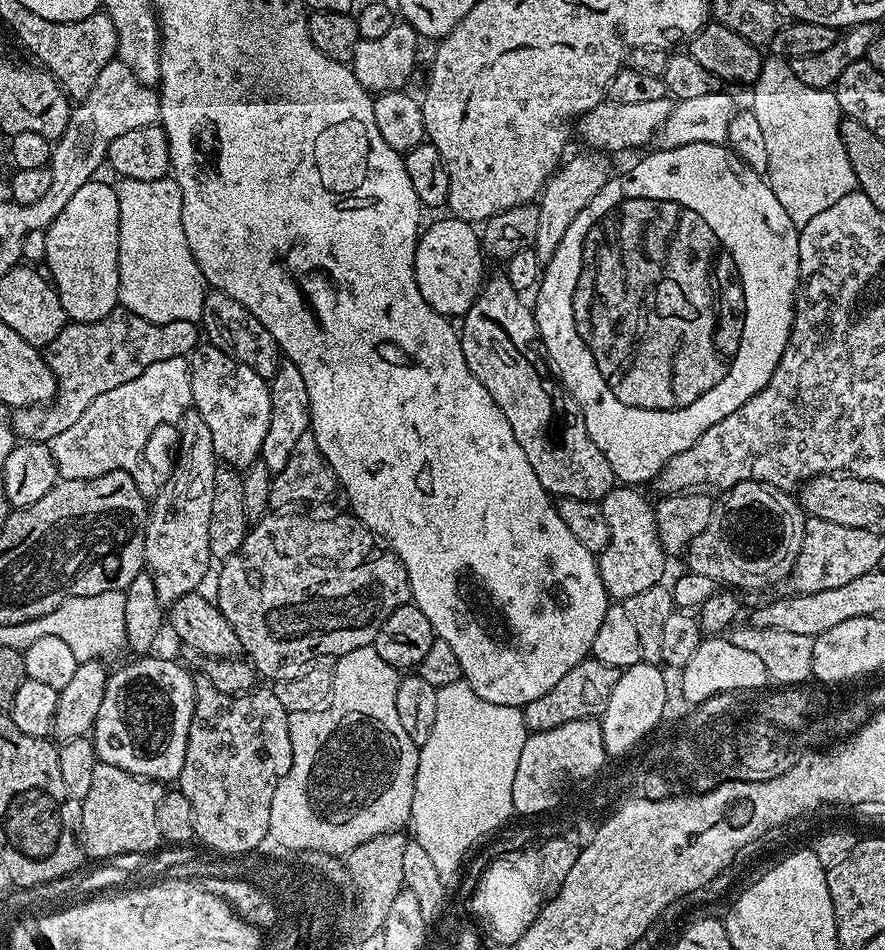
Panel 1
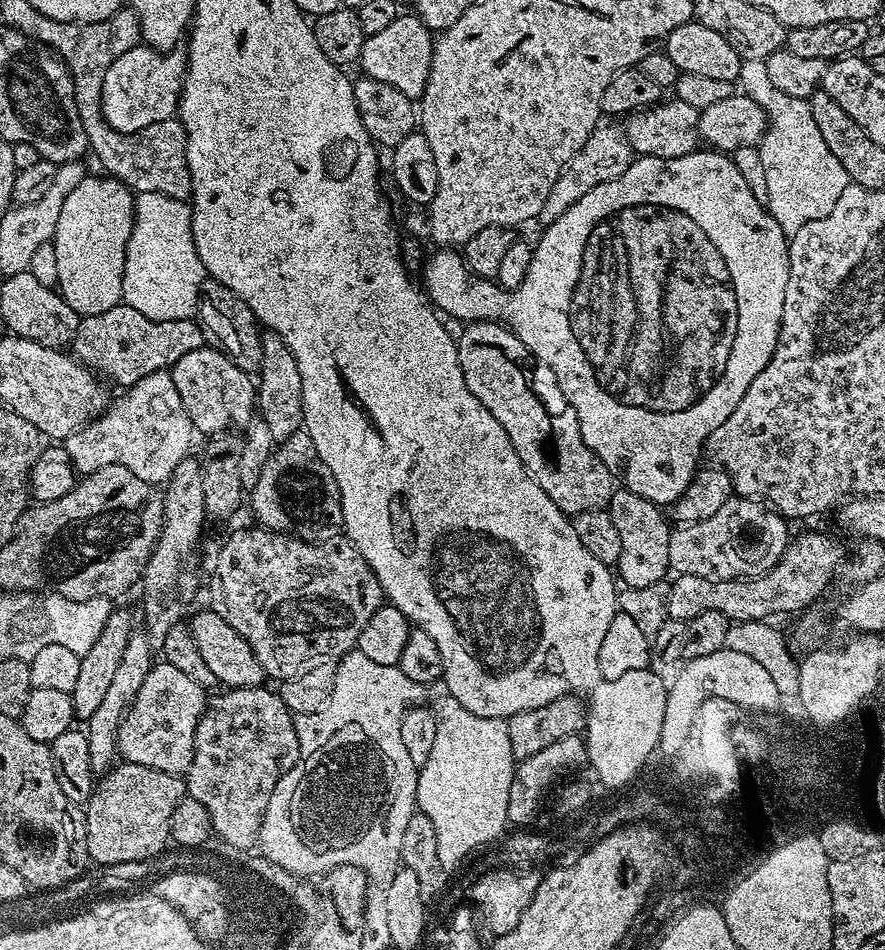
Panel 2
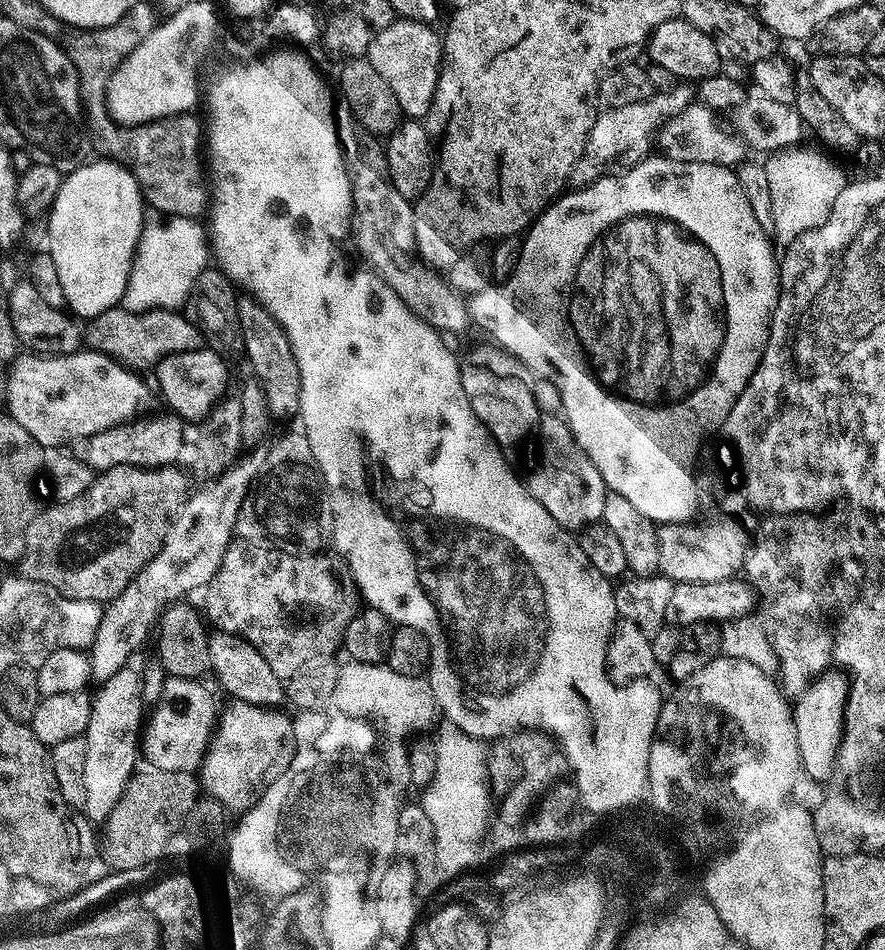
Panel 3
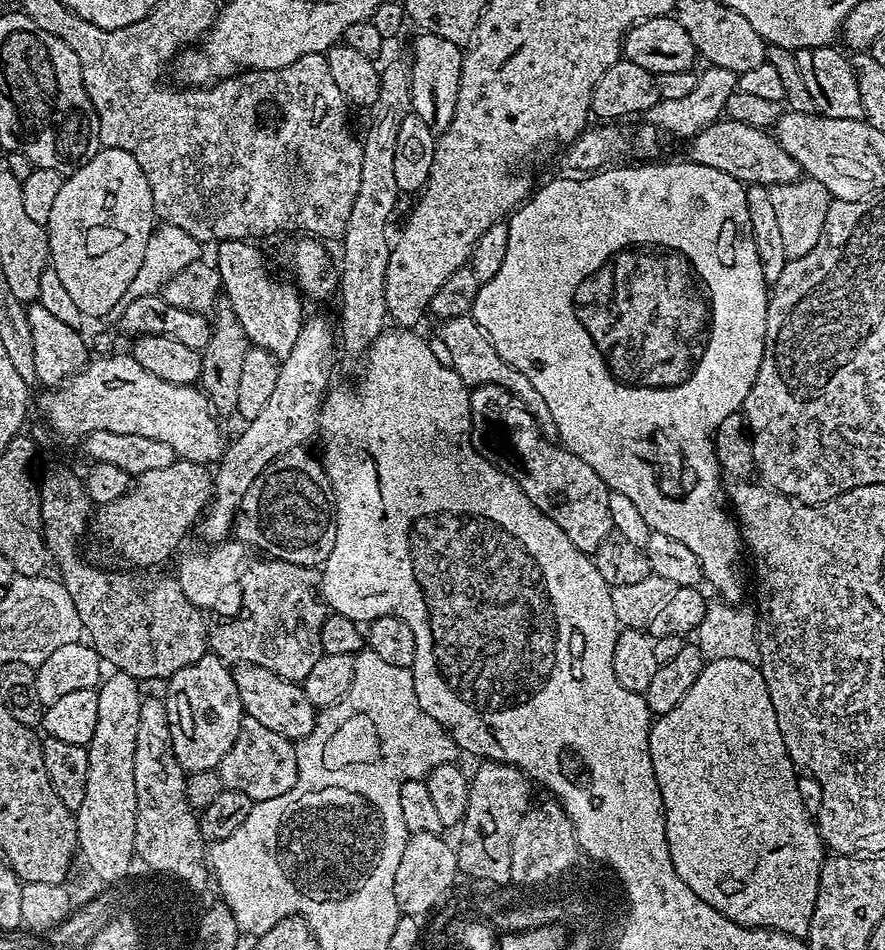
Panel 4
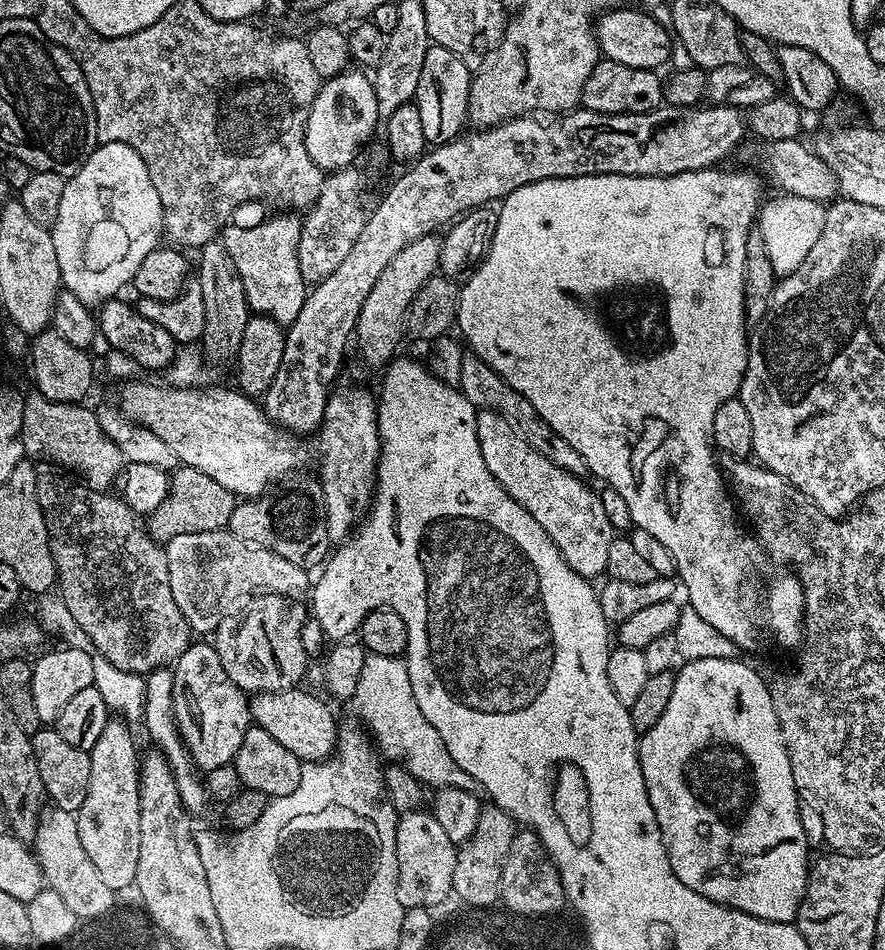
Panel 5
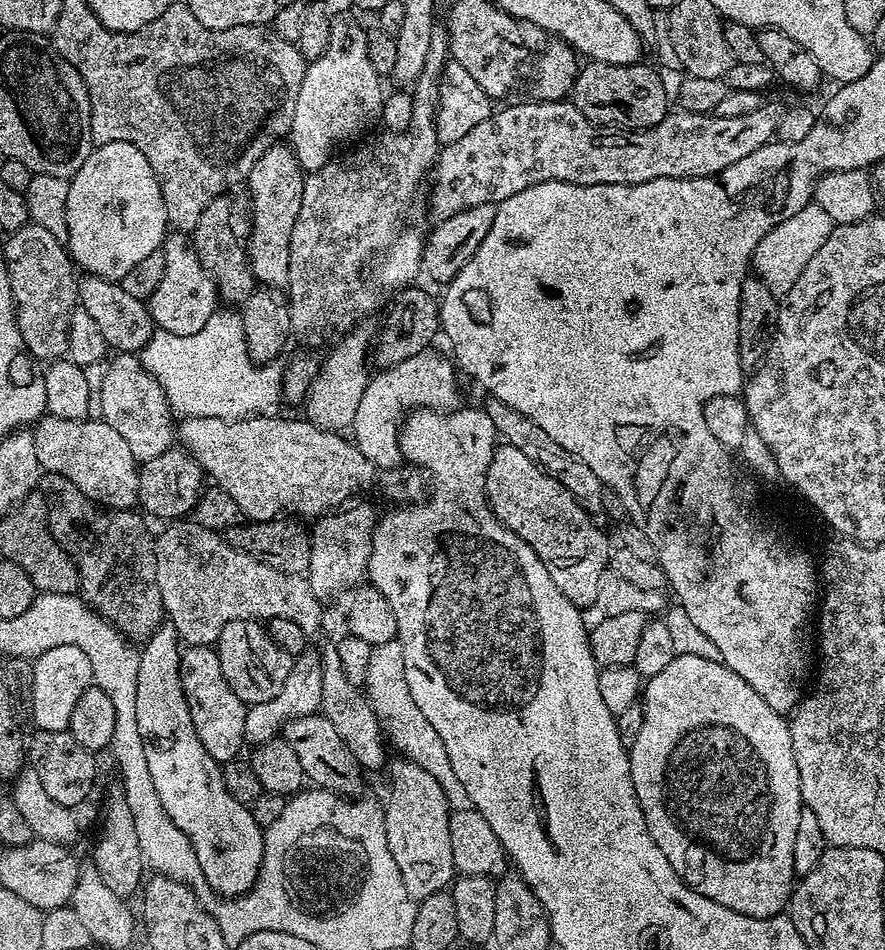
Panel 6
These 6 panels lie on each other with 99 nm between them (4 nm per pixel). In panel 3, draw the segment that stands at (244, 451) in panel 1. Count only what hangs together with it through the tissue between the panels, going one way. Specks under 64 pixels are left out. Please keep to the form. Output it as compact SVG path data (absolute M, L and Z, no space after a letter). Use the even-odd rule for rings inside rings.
M205 346L193 352L175 352L164 356L154 369L161 394L168 399L173 410L177 412L173 413L181 421L207 421L218 401L227 393L224 391L228 388L228 368L224 365L223 358L218 353L211 352L210 348Z

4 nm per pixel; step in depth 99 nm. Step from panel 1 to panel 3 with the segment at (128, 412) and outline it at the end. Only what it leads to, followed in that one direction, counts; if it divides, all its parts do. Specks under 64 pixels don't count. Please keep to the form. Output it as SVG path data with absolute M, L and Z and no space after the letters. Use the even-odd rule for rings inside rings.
M136 418L129 424L118 424L115 428L89 436L83 441L83 459L94 470L113 468L119 464L129 464L135 468L166 468L177 463L176 459L184 452L184 432L181 421L140 420Z

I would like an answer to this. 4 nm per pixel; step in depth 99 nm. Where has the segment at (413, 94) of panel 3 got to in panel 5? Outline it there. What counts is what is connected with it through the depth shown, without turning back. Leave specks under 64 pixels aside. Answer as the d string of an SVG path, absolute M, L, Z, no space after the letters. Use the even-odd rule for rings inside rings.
M432 44L426 50L414 103L418 106L419 116L422 117L422 134L426 134L429 145L445 144L455 140L465 131L473 73L468 72L464 64L467 64L465 57L456 56L437 44Z

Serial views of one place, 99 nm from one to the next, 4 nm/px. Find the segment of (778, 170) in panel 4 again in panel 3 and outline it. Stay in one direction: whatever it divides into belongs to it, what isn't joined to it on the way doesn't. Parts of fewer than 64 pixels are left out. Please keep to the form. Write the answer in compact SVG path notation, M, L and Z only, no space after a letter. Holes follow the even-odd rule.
M694 102L686 110L670 118L654 137L659 155L674 162L710 162L721 164L724 168L735 169L744 163L749 155L749 145L731 127L719 124L717 113L706 105Z

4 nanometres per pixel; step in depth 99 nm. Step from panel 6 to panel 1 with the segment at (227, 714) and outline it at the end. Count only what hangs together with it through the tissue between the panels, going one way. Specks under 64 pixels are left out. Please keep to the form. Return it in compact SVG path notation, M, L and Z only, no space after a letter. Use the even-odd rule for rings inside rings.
M144 654L132 658L129 664L113 671L102 694L102 706L98 706L98 718L92 727L90 739L96 745L96 755L102 763L109 763L134 776L148 781L179 781L180 771L186 762L186 742L190 734L190 722L196 709L196 682L193 673L188 673L172 660L159 660L156 654Z

